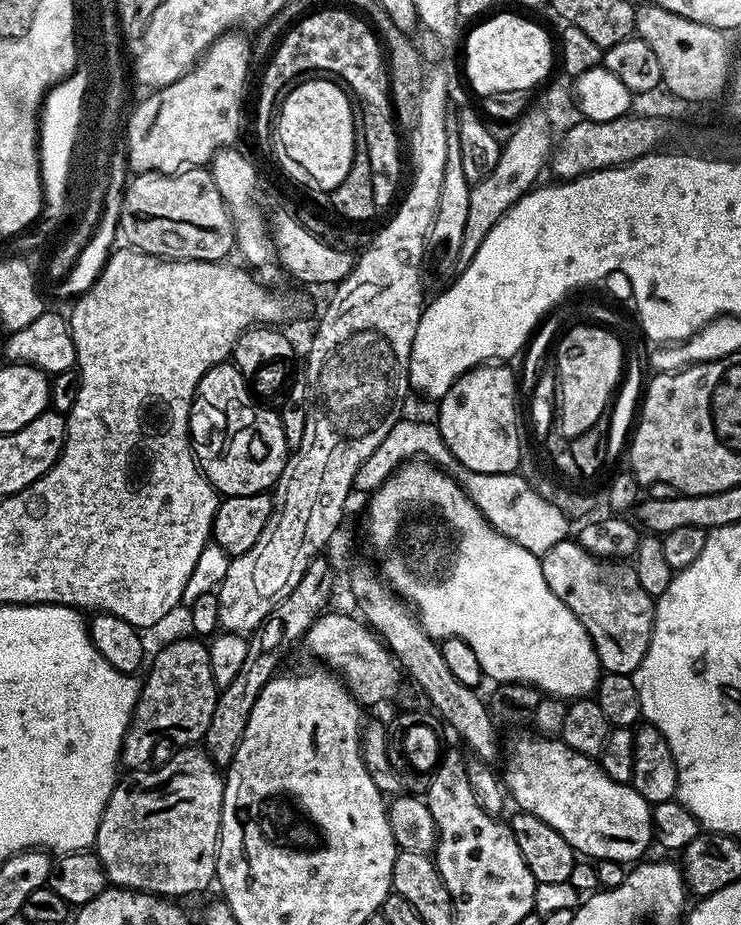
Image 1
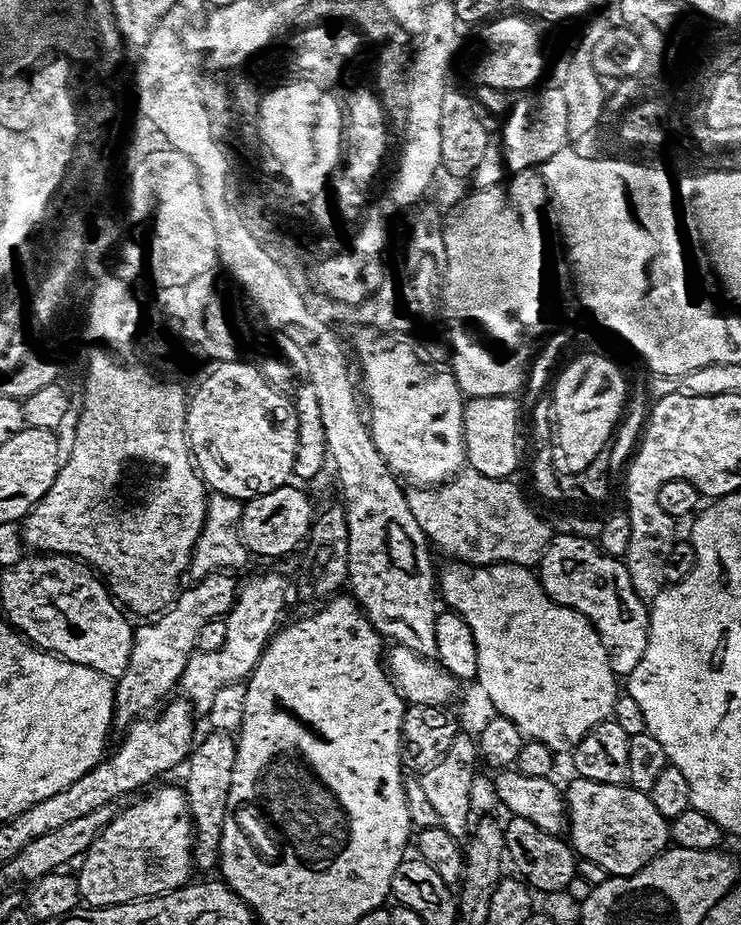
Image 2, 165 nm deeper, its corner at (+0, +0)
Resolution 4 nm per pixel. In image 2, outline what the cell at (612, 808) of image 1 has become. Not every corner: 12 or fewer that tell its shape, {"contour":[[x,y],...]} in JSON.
{"contour":[[576,778],[577,857],[633,876],[670,844],[651,795]]}

